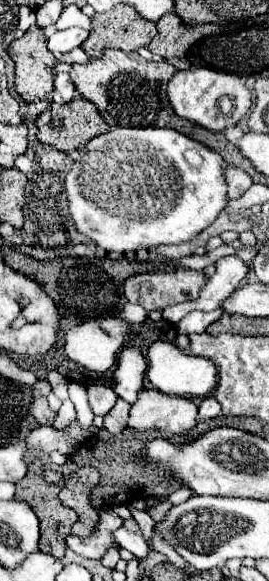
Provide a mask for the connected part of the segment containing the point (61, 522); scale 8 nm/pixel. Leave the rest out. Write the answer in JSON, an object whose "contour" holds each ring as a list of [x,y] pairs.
{"contour":[[[32,461],[30,465],[28,465],[28,473],[26,473],[26,477],[20,481],[20,483],[16,483],[16,499],[24,499],[32,509],[34,509],[34,513],[38,515],[38,519],[40,519],[40,551],[44,551],[44,553],[48,553],[48,555],[52,555],[52,557],[58,557],[58,559],[62,559],[64,557],[64,551],[66,551],[66,537],[70,535],[70,529],[72,529],[72,525],[78,521],[78,515],[72,511],[72,509],[68,509],[62,501],[60,501],[60,497],[58,497],[58,493],[60,493],[60,485],[50,485],[48,481],[46,481],[46,477],[44,475],[40,475],[40,469],[42,469],[42,463],[44,461]]]}

